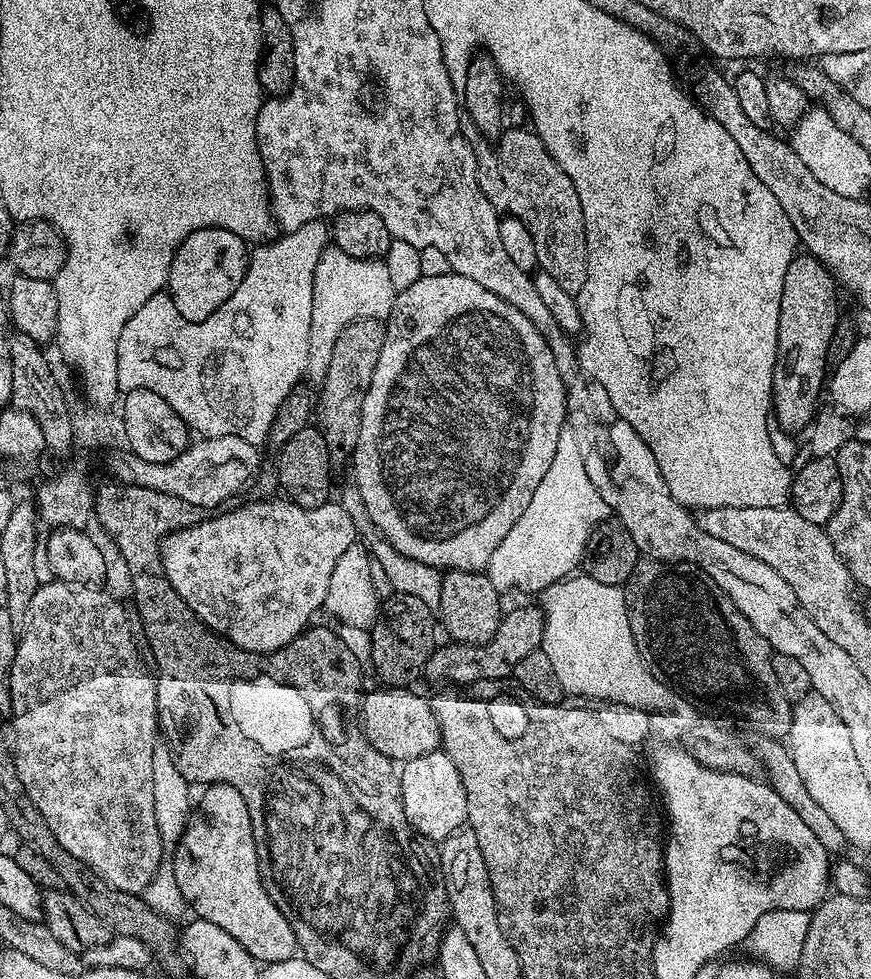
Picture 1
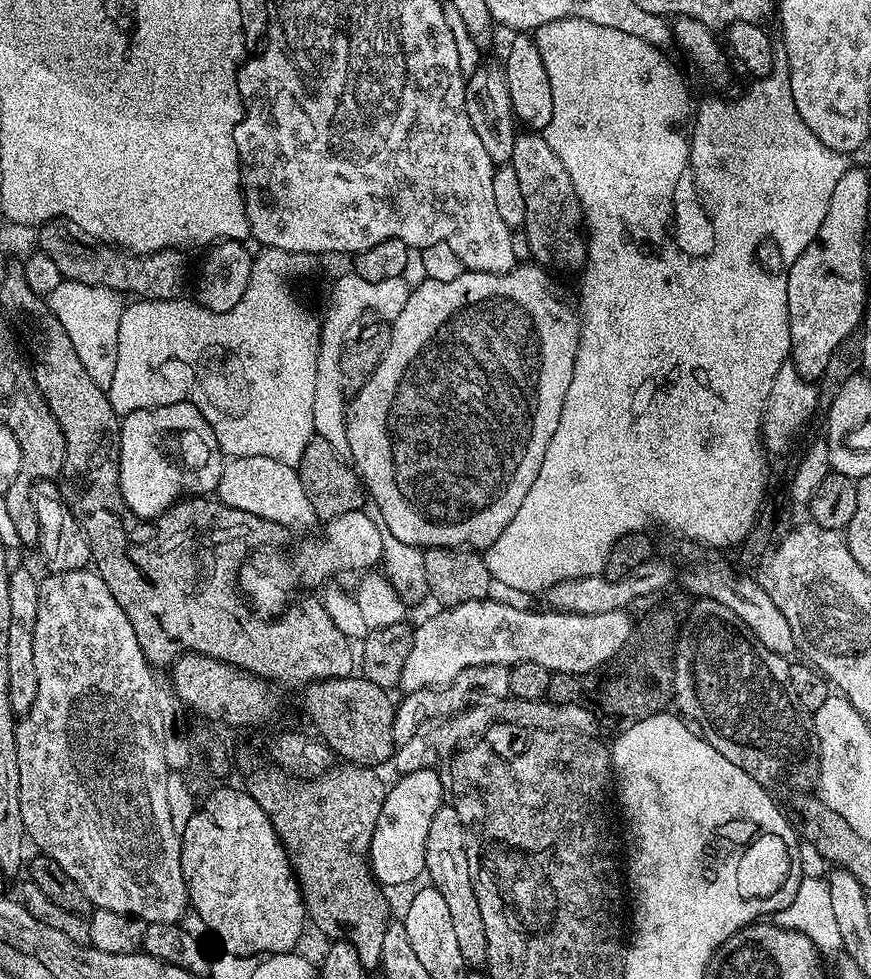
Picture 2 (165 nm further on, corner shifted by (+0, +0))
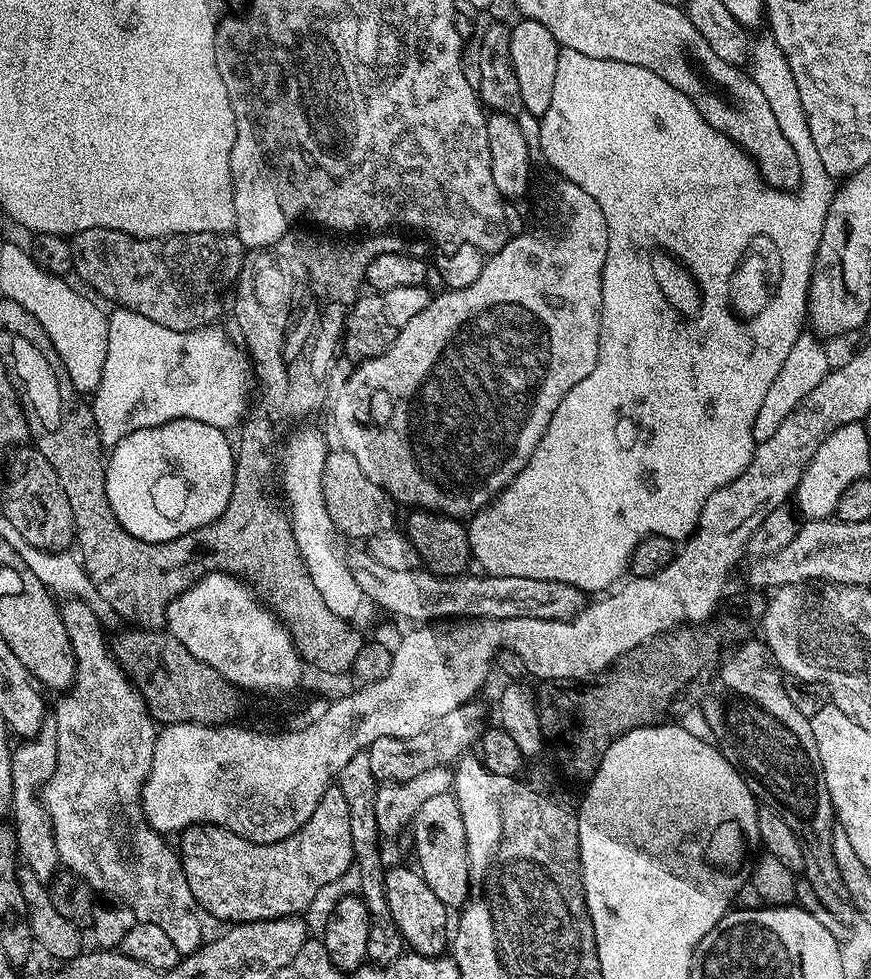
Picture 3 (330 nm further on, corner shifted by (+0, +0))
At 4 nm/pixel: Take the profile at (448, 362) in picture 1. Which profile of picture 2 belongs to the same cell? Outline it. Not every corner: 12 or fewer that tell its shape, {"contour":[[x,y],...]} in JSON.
{"contour":[[541,265],[426,279],[348,400],[383,531],[487,550],[574,378]]}

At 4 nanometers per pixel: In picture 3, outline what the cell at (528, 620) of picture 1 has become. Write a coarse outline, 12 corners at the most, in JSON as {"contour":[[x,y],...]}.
{"contour":[[480,698],[366,750],[378,782],[451,765],[489,723]]}

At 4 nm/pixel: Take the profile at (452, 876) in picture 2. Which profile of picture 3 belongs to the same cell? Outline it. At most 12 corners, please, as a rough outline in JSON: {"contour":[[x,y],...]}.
{"contour":[[434,794],[410,825],[415,867],[449,910],[469,903],[466,826]]}

